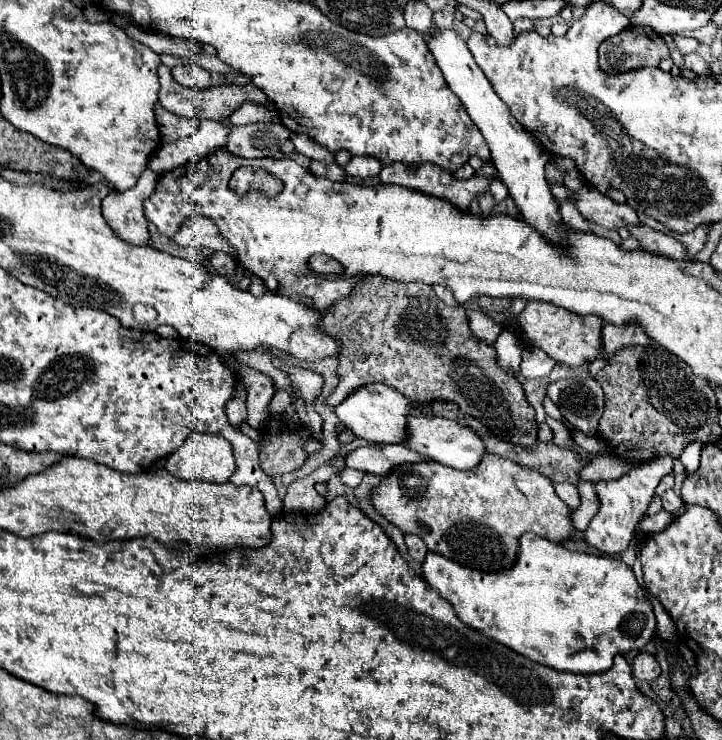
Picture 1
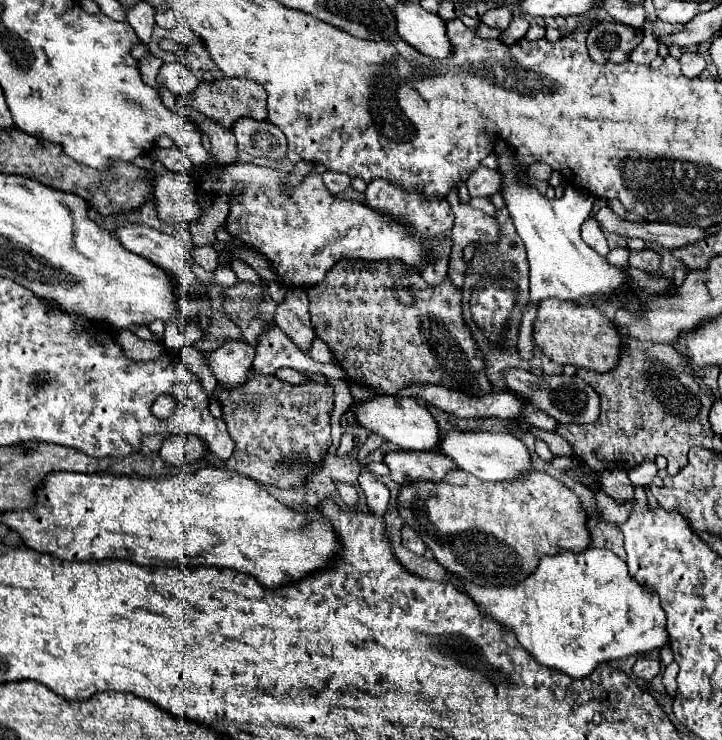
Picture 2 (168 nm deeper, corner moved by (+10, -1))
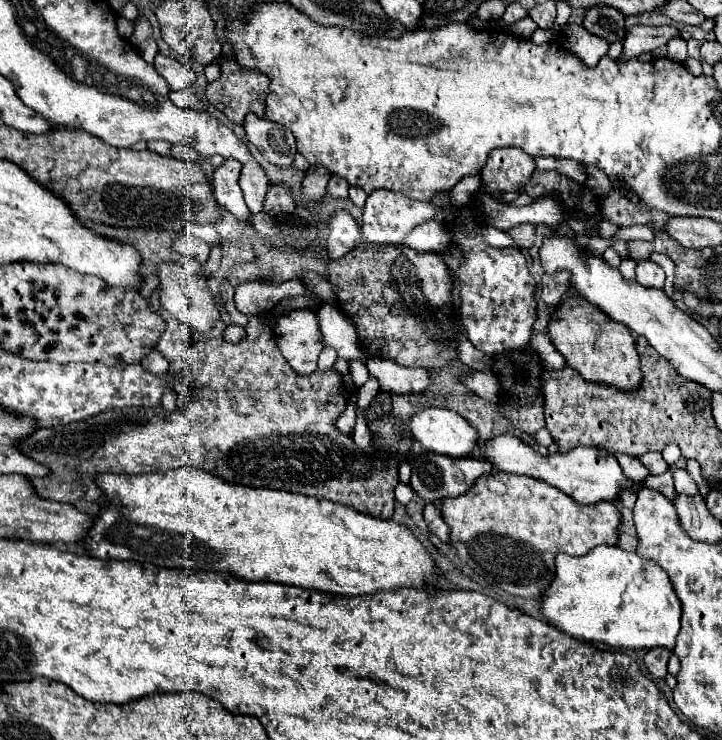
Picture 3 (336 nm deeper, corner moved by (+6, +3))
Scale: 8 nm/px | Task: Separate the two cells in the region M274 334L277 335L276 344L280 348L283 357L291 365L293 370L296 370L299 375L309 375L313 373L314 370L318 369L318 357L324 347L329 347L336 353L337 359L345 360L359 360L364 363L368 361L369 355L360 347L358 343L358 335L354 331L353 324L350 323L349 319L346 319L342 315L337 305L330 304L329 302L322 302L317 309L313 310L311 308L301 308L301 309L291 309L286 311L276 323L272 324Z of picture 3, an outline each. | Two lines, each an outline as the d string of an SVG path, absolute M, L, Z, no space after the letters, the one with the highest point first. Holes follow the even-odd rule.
M323 301L316 309L316 319L323 347L333 349L337 359L368 361L369 355L360 347L353 324L337 305Z
M315 309L286 311L272 328L277 335L277 347L293 370L299 375L309 375L318 369L318 357L324 347Z

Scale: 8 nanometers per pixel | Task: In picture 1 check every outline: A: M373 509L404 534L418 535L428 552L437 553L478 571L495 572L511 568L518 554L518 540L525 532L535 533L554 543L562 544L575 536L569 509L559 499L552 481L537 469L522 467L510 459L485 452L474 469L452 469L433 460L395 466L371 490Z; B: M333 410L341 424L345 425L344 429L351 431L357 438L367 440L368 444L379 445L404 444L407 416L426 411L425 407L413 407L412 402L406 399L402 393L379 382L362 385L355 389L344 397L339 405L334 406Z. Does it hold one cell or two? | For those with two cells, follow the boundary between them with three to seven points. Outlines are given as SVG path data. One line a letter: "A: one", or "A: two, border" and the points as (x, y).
A: one
B: one

